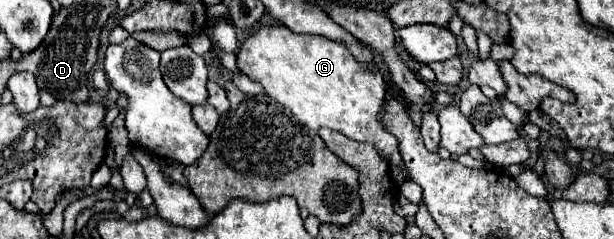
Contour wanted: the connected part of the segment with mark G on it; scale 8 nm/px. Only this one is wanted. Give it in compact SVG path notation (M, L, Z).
M283 24L261 26L239 46L237 68L253 82L259 82L265 94L291 110L307 128L319 130L327 126L351 140L369 142L389 162L389 166L403 170L395 136L383 130L377 120L387 96L383 74L359 64L343 44L323 36L295 34Z

